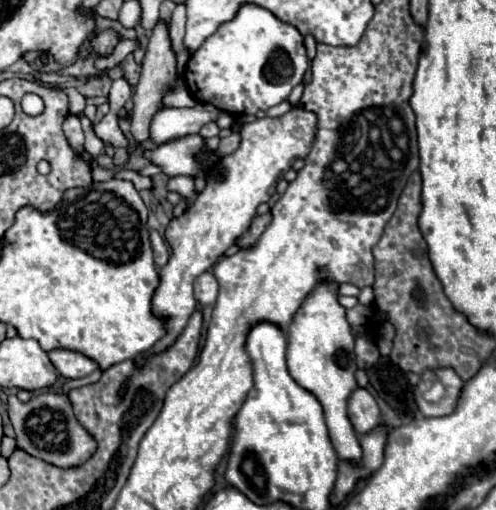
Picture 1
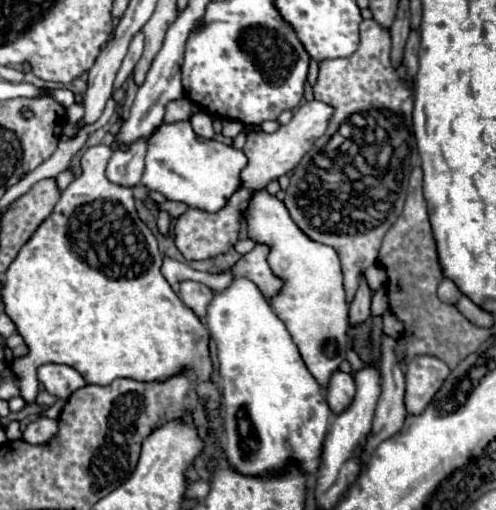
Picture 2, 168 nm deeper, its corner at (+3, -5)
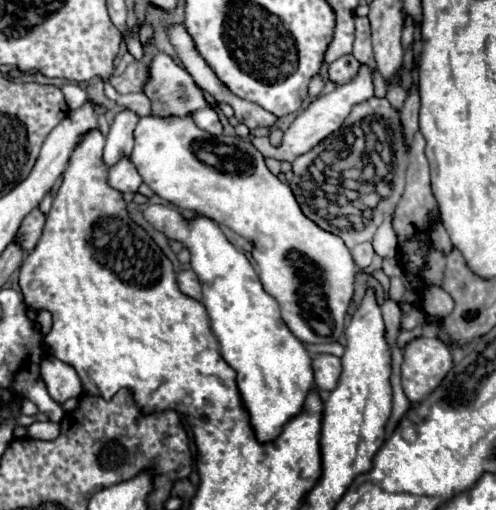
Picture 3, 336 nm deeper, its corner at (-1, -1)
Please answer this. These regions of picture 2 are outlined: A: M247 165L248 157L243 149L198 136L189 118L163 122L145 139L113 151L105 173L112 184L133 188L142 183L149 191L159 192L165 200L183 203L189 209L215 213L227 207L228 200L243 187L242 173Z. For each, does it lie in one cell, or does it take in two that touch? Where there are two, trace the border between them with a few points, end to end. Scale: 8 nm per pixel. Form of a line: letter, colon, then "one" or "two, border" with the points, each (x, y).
A: two, border (150, 136), (146, 141), (141, 182)

